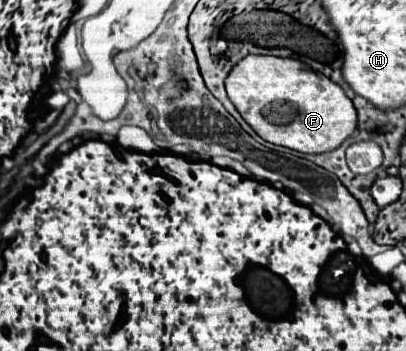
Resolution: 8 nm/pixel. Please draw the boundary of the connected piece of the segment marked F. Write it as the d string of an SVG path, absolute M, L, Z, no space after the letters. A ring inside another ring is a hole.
M250 54L228 74L226 92L262 140L290 150L304 154L330 152L356 130L356 108L344 90L296 58Z

